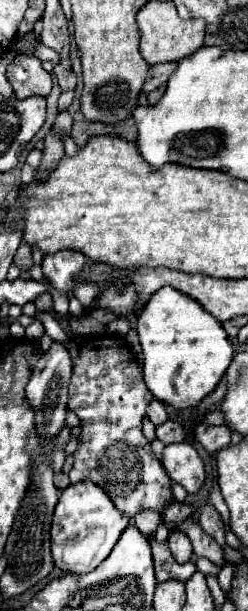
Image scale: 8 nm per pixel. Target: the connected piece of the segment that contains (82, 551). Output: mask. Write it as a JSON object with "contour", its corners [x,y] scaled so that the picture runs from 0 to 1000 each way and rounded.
{"contour":[[[310,787],[254,800],[238,823],[222,830],[206,859],[206,905],[222,928],[254,938],[359,938],[399,928],[407,918],[456,902],[496,866],[528,856],[528,846],[480,840],[456,820],[367,787]]]}

